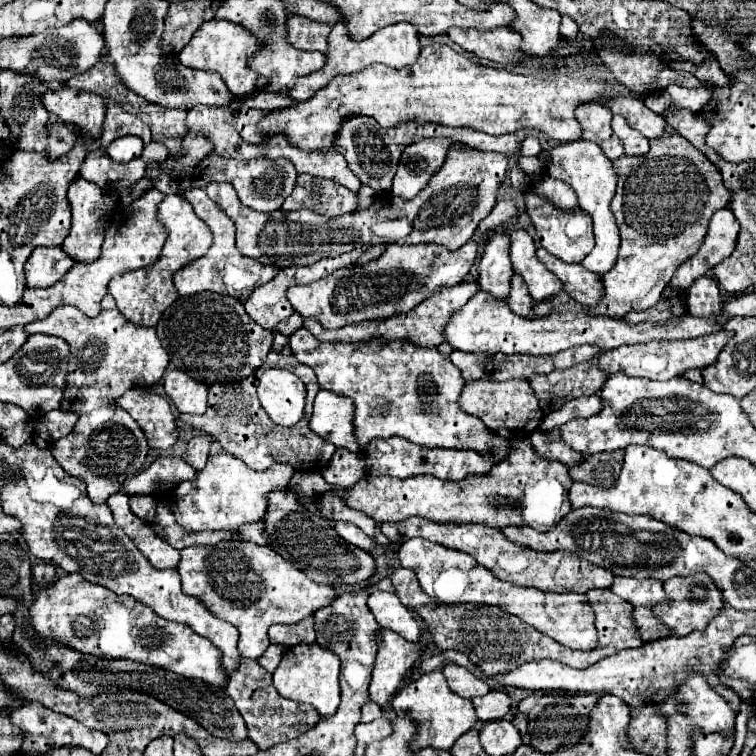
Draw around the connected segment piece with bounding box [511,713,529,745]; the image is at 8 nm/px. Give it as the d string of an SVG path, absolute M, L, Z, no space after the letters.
M515 713L515 717L513 717L511 723L513 723L513 725L519 729L519 733L523 735L523 743L529 745L529 729L527 729L527 717L525 717L525 713Z

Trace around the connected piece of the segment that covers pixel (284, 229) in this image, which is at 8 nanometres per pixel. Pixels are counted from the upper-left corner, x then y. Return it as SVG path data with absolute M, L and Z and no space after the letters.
M461 145L461 149L453 149L449 153L445 165L429 179L429 185L417 197L405 201L401 197L381 195L371 207L341 217L323 217L309 209L293 213L259 213L243 207L229 183L211 183L205 191L209 199L235 221L237 249L243 255L261 263L291 267L311 265L323 257L337 257L357 249L357 245L435 243L447 249L459 249L465 241L471 241L477 225L493 211L505 173L507 157L503 153L465 149Z

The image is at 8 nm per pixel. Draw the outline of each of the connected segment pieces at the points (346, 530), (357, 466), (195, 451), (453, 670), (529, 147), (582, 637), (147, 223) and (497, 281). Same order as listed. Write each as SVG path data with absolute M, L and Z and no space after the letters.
M339 521L339 523L335 523L335 531L337 531L347 543L351 543L351 545L355 545L355 547L359 547L359 549L365 549L365 551L371 551L371 549L373 549L373 539L367 537L359 527L355 527L355 525L351 525L351 523Z
M337 449L323 471L323 479L327 483L345 489L351 489L361 477L365 477L365 457L363 453L351 453L347 449Z
M199 435L199 437L193 437L189 443L187 443L187 449L185 453L181 455L183 461L187 461L195 471L201 471L205 467L205 461L207 461L207 455L209 455L209 445L211 445L211 437L209 435Z
M445 665L443 675L449 683L449 689L453 693L457 693L459 697L473 699L473 697L481 697L489 691L485 681L477 679L473 673L469 673L467 669L461 669L459 665Z
M527 137L523 143L521 143L521 155L539 155L541 153L541 145L535 137Z
M409 539L399 549L401 567L413 569L419 577L421 589L447 605L453 603L483 603L483 605L497 605L503 611L519 617L521 621L529 623L531 627L539 629L541 633L557 639L561 645L579 651L591 651L597 645L597 631L595 631L595 611L589 605L587 595L577 593L545 593L535 587L517 587L511 583L503 583L489 573L483 565L477 565L473 557L445 549L437 543L429 543L425 539Z
M149 189L141 199L127 205L121 213L121 217L107 229L105 241L103 241L103 255L93 263L77 263L73 271L67 271L65 277L61 277L59 283L47 287L47 289L25 289L23 299L9 307L9 323L15 325L27 325L31 321L45 319L53 309L61 305L73 305L81 309L85 315L95 317L101 311L101 299L107 295L107 285L115 275L123 275L141 267L151 265L153 259L159 257L161 247L165 243L165 229L157 221L157 203L165 199L165 193L157 189Z
M495 233L487 239L485 251L479 263L479 285L487 293L505 299L511 285L511 257L509 257L509 235Z

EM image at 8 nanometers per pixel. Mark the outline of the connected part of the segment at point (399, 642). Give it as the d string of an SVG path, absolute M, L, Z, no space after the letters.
M389 629L377 631L377 645L379 645L379 651L375 659L369 695L371 695L371 701L379 705L389 705L391 697L395 695L397 687L403 681L405 671L415 667L425 647L421 643L405 641L401 635Z

